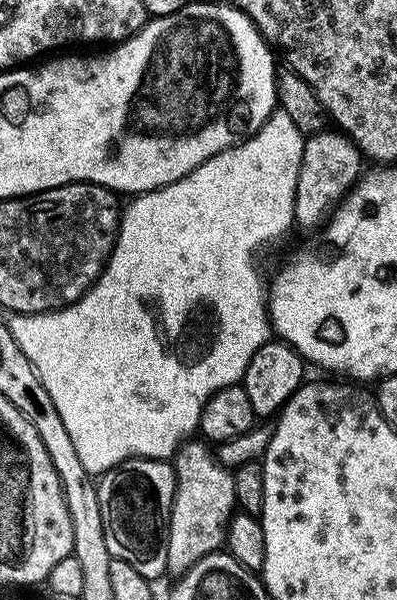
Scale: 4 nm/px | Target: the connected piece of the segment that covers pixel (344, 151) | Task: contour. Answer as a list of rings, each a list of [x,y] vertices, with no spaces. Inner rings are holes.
[[[339,131],[313,133],[304,142],[302,163],[298,171],[296,198],[294,199],[294,221],[304,229],[316,229],[327,222],[331,212],[348,194],[348,190],[360,180],[362,154],[360,148]]]

